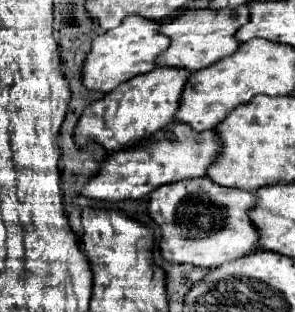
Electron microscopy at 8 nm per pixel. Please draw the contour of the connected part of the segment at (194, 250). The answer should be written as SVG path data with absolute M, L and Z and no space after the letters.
M206 176L154 188L148 198L148 216L162 230L162 240L158 244L162 258L212 270L224 262L246 256L258 246L258 230L248 218L248 208L252 204L254 194L218 186Z

